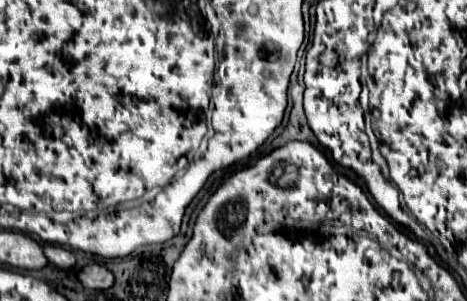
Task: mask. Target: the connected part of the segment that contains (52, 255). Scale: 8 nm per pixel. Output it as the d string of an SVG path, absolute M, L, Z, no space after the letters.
M44 246L44 256L52 266L62 268L62 270L68 270L68 268L72 268L76 264L74 254L60 248L60 246Z

